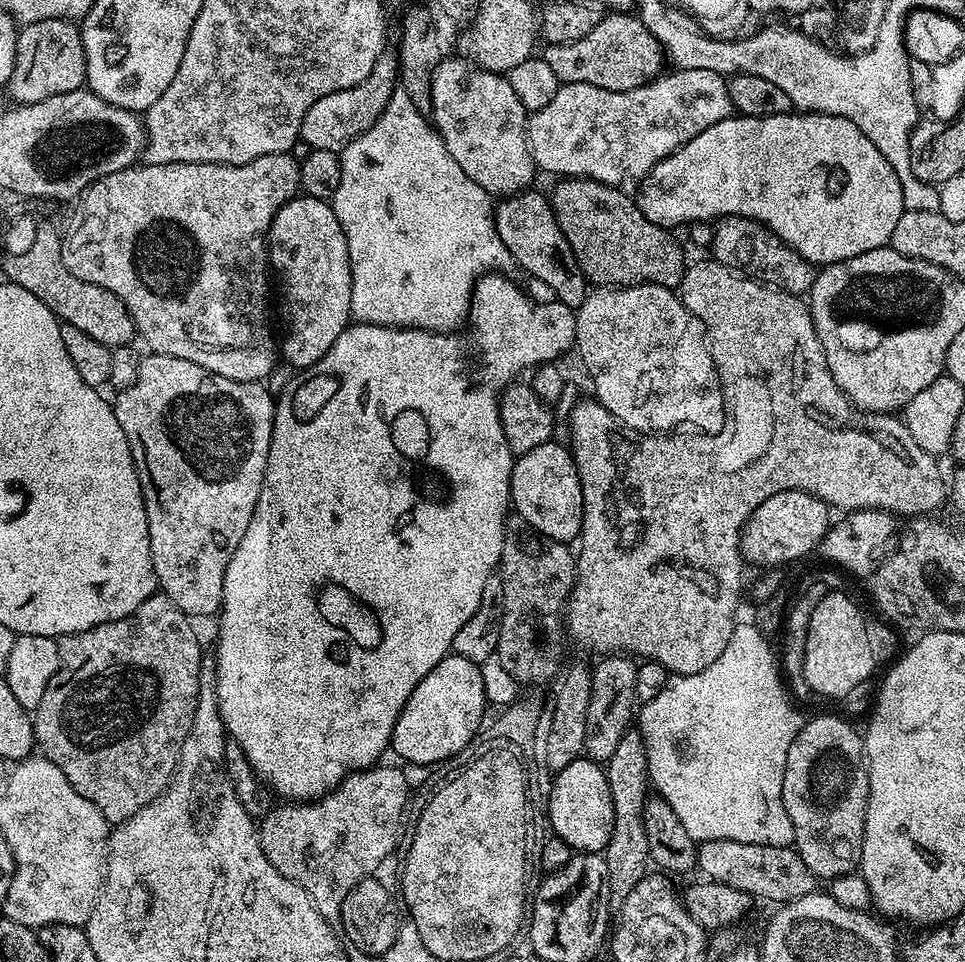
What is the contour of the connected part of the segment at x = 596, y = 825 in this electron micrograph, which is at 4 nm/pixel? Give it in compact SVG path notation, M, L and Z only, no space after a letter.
M579 758L570 762L560 772L555 773L556 781L548 792L548 820L552 823L551 831L562 842L566 842L577 853L600 854L610 842L612 833L612 819L614 818L614 806L610 798L610 786L608 785L608 773L597 761L587 758Z

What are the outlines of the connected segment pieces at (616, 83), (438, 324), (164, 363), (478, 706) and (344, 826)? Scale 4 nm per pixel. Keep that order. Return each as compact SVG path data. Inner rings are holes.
M612 12L601 15L598 26L586 34L586 38L578 38L565 44L548 44L542 52L542 59L548 63L550 70L560 80L561 84L589 84L615 92L634 90L642 84L655 80L661 75L663 64L666 64L666 53L659 42L650 34L650 30L635 15L628 12Z
M397 87L392 93L390 100L386 102L384 112L374 122L374 126L370 126L370 130L350 141L344 147L344 151L339 153L339 158L342 166L342 182L338 182L338 190L333 194L330 203L334 214L338 214L338 222L342 222L342 234L346 234L346 250L350 254L352 320L362 324L381 324L387 328L422 328L426 332L455 333L469 319L472 292L480 277L489 274L508 274L514 268L510 250L506 250L502 238L498 238L494 204L488 192L482 190L482 186L478 186L478 182L474 182L474 178L470 178L466 170L462 170L462 166L454 162L454 158L450 158L450 150L446 150L440 133L429 122L425 113L414 106L405 88L401 87Z
M148 354L143 357L138 366L138 378L134 378L134 386L116 392L114 407L118 426L126 434L130 442L132 457L136 463L136 470L140 473L140 485L146 494L146 522L148 523L148 537L150 538L150 558L154 566L154 574L159 591L168 596L188 617L215 617L220 611L220 604L224 601L224 579L226 566L230 566L230 558L234 550L238 550L238 542L242 542L242 534L246 534L246 526L250 526L250 518L254 514L254 506L258 502L258 494L262 494L262 482L266 474L266 458L270 454L270 438L272 437L272 423L276 406L273 393L264 389L260 382L238 382L230 378L222 378L194 362L186 362L186 358L170 358L166 354Z
M449 654L414 686L414 694L410 694L392 731L391 751L396 751L401 761L431 766L436 764L435 760L459 757L460 751L471 744L485 723L484 706L480 665Z
M382 766L364 769L351 778L345 778L334 794L329 794L311 802L284 802L273 807L267 816L259 821L260 845L274 870L290 882L302 886L310 894L316 908L326 918L331 928L341 927L341 910L346 896L358 884L369 879L391 854L398 834L402 816L406 808L409 786L406 784L401 767Z

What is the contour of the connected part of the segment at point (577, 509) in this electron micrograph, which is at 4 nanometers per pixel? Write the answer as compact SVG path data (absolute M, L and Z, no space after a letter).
M555 439L548 440L526 454L516 456L512 462L510 478L510 504L515 515L524 519L525 525L539 532L549 542L572 542L582 530L582 482L578 478L576 463L571 451Z

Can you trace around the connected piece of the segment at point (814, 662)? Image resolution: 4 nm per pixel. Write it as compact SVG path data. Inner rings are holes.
M828 590L810 617L806 634L804 674L813 690L829 701L848 696L859 684L864 684L876 668L868 624L860 608L844 592Z

